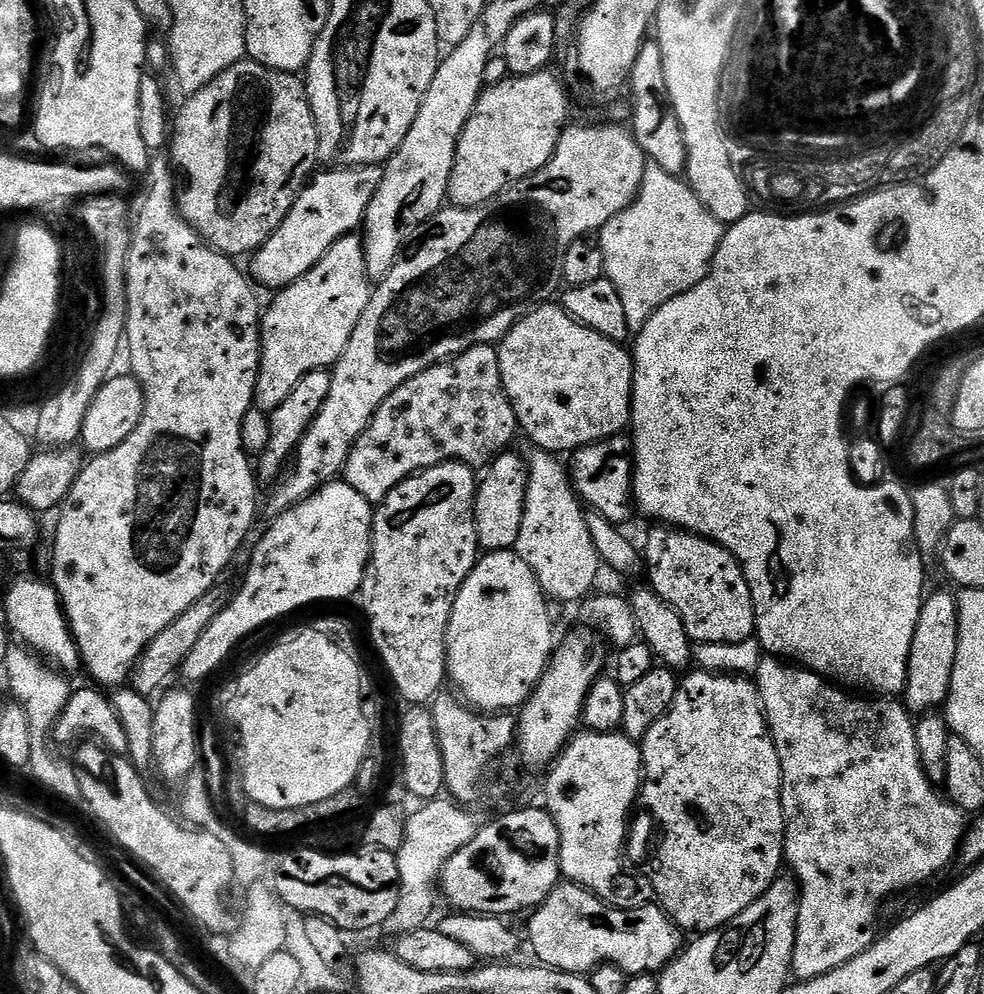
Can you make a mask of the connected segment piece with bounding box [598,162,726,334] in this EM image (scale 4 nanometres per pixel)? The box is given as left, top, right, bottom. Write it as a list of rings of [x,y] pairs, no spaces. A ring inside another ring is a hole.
[[[645,163],[636,201],[610,218],[598,233],[604,275],[614,282],[614,290],[622,298],[629,333],[640,332],[658,306],[666,306],[670,298],[686,294],[708,276],[725,231],[725,225],[710,214],[691,184],[680,176],[666,174],[662,166]]]

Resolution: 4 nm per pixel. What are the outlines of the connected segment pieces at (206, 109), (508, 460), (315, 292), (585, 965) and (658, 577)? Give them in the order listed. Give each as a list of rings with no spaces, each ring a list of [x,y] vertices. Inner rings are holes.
[[[245,58],[185,100],[170,128],[170,164],[185,184],[178,192],[180,214],[216,251],[229,258],[247,257],[278,230],[318,168],[320,135],[305,81]]]
[[[505,450],[487,465],[476,489],[476,533],[485,553],[507,552],[515,549],[518,530],[522,526],[522,514],[526,506],[528,466],[523,455],[515,456]]]
[[[353,234],[338,238],[334,246],[309,272],[289,284],[288,287],[279,289],[272,300],[272,305],[265,307],[260,322],[260,373],[256,379],[255,407],[261,408],[266,413],[272,413],[306,378],[311,372],[323,372],[331,369],[342,358],[350,338],[354,334],[354,326],[358,326],[358,318],[366,310],[374,291],[374,281],[368,276],[366,270],[366,254],[364,242],[359,235]]]
[[[571,882],[557,884],[556,889],[529,916],[532,917],[528,920],[528,940],[532,943],[533,954],[537,956],[535,959],[543,967],[557,968],[560,972],[591,974],[601,964],[613,964],[629,976],[659,974],[682,951],[681,929],[677,928],[655,903],[641,908],[612,908],[598,899],[594,893]]]
[[[656,526],[652,533],[648,536],[648,541],[642,544],[644,554],[644,562],[646,568],[646,580],[652,589],[662,597],[670,606],[674,606],[674,610],[678,610],[678,614],[682,618],[682,622],[686,626],[686,634],[696,644],[713,644],[714,642],[742,642],[743,640],[753,639],[756,630],[756,608],[752,605],[752,591],[746,582],[744,572],[740,569],[738,561],[728,553],[721,544],[716,544],[713,540],[707,540],[705,536],[696,536],[692,532],[683,530],[673,530],[668,526]]]

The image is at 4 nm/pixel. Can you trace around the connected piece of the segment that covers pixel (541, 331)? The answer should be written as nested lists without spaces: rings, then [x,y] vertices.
[[[545,302],[527,312],[513,328],[506,333],[504,339],[498,345],[500,353],[500,369],[502,370],[502,386],[514,406],[516,423],[519,431],[524,432],[533,440],[535,447],[542,452],[553,454],[571,454],[582,446],[590,446],[599,440],[605,440],[611,436],[621,435],[632,423],[632,353],[618,340],[611,340],[586,326],[582,326],[563,307],[556,302]]]

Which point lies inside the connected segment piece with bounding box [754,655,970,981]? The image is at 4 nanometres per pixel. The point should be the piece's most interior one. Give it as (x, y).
(863, 821)

